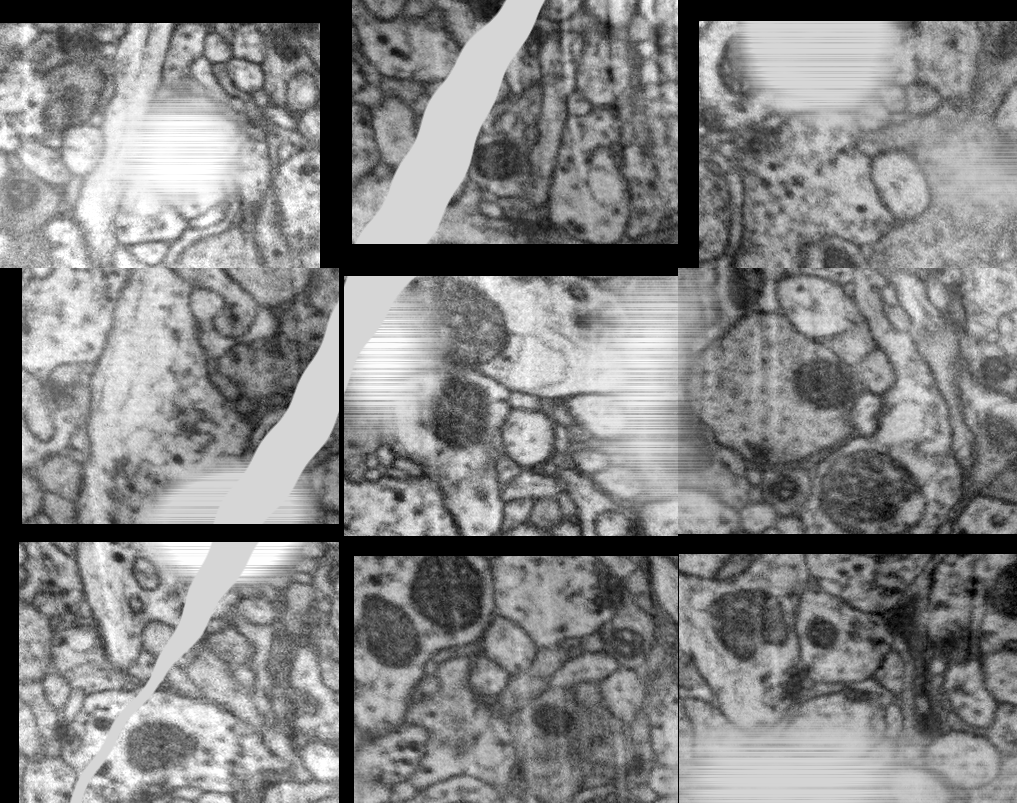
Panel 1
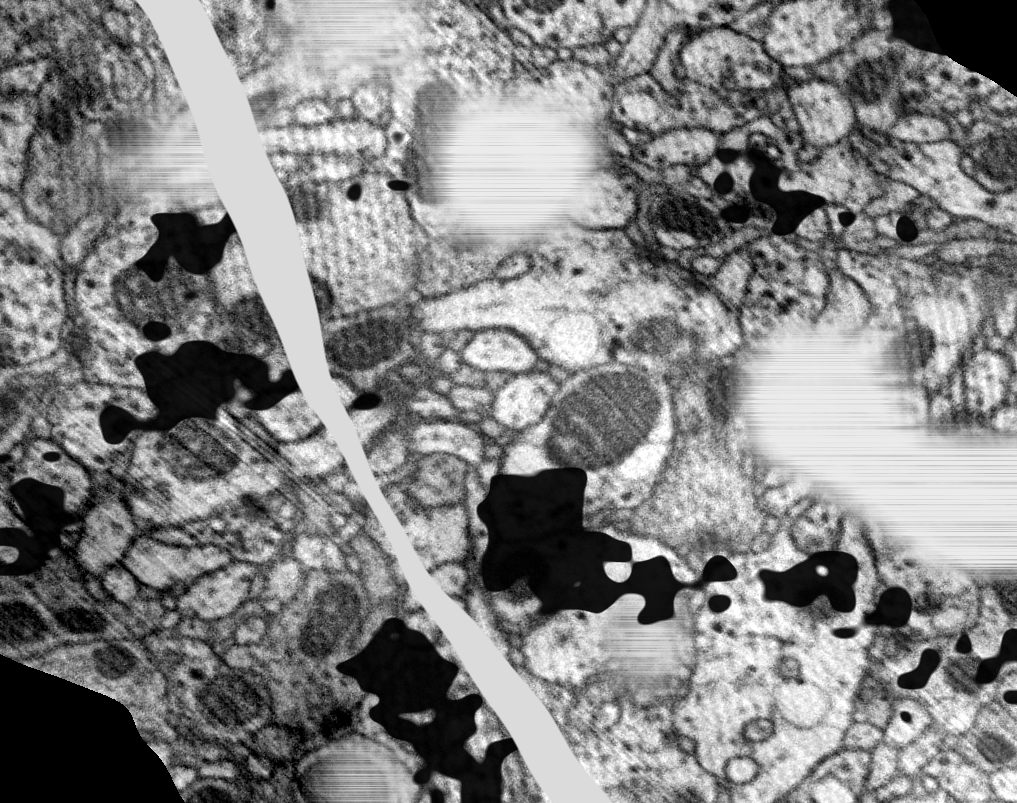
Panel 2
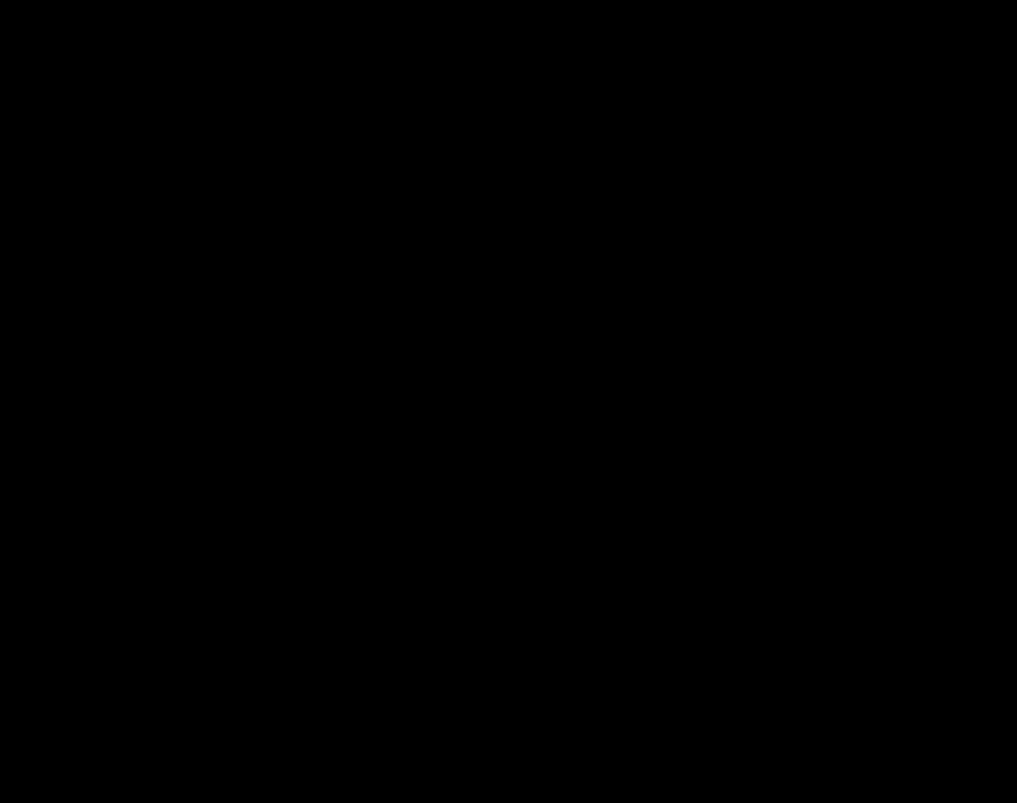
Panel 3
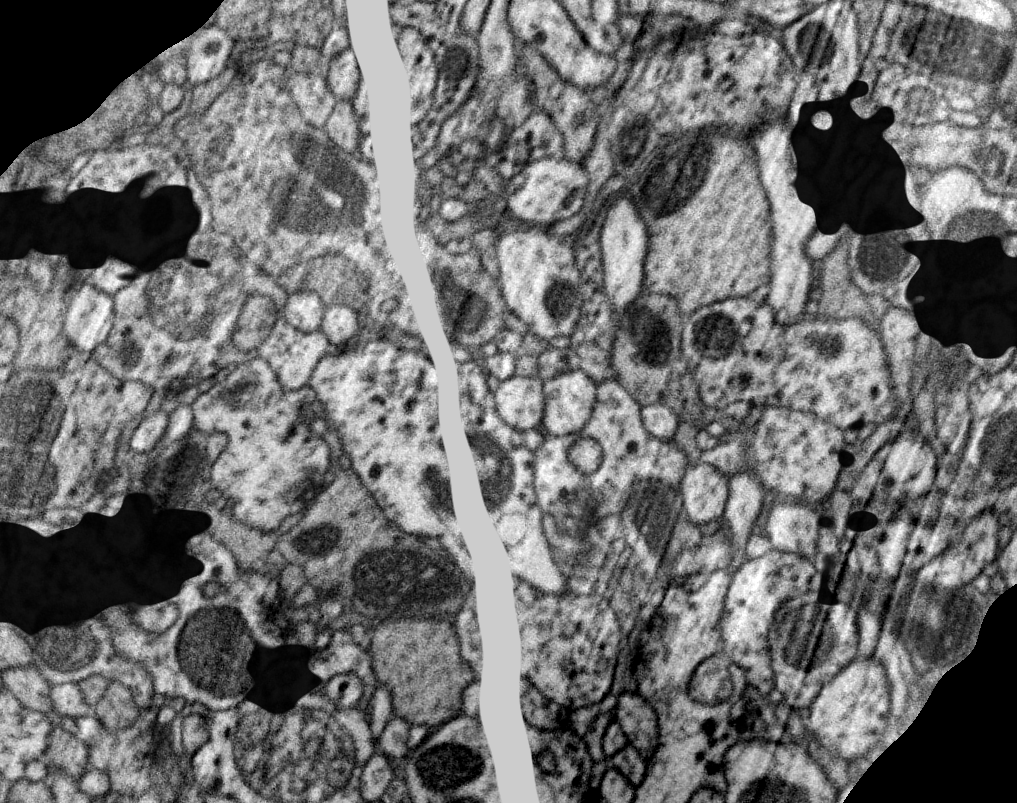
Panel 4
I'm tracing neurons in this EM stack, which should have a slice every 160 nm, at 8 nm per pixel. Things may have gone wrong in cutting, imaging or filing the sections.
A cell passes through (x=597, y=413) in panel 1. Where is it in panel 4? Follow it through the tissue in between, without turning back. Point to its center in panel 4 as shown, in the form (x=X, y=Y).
(x=570, y=395)

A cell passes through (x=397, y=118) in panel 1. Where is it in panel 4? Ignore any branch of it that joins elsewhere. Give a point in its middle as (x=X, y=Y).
(x=411, y=426)

